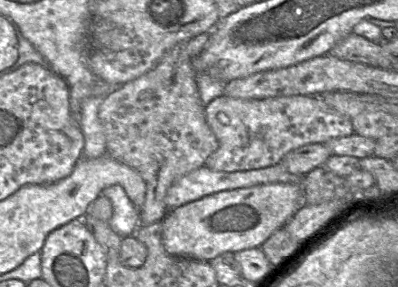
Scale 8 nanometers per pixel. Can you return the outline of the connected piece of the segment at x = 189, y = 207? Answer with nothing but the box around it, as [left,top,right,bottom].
[162,183,310,261]

